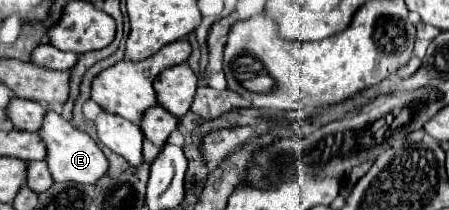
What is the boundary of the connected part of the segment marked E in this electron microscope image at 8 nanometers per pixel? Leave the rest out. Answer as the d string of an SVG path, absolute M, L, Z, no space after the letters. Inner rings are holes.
M47 111L39 135L47 145L47 159L45 161L47 161L49 171L57 183L75 181L75 183L83 183L83 185L93 185L95 181L99 181L107 173L109 161L103 155L103 151L99 149L99 145L87 133L79 131L69 121L65 121L61 115Z

